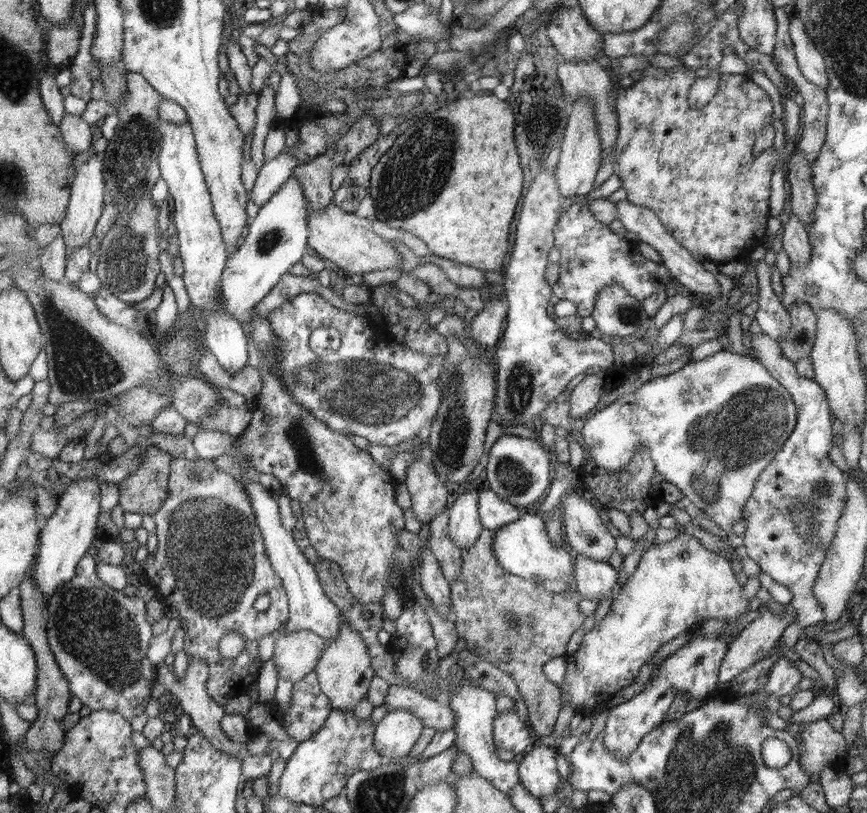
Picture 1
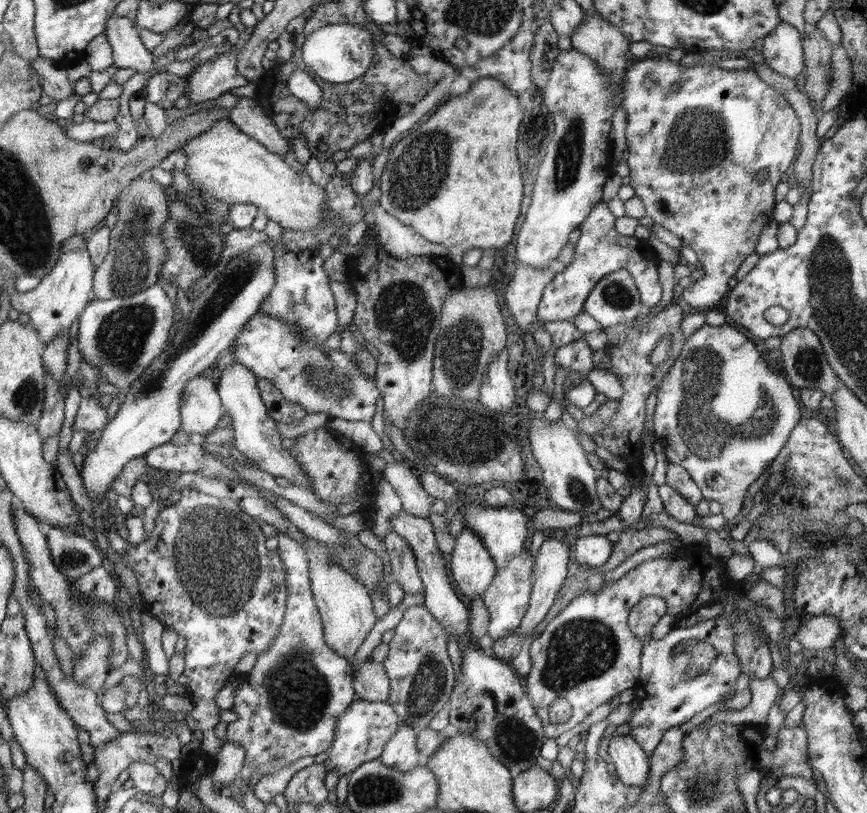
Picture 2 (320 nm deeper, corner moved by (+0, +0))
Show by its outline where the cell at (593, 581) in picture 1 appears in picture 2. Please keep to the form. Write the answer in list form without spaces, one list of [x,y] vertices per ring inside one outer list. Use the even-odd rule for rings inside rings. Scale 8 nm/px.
[[[606,535],[583,536],[574,544],[574,558],[588,567],[602,567],[612,551],[613,542]]]

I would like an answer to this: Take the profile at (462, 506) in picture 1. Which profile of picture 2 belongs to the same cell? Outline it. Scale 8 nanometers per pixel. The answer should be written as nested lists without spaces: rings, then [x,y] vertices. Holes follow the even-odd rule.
[[[469,528],[455,539],[452,557],[448,558],[449,572],[466,598],[482,598],[486,588],[495,580],[497,566],[488,549]]]

